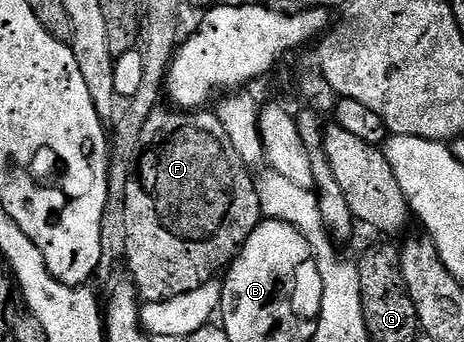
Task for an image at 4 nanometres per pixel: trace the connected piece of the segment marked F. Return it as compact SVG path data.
M155 110L148 118L144 130L140 134L138 143L138 157L134 160L134 168L130 171L128 186L124 190L124 226L126 227L126 254L124 264L130 267L132 283L137 290L139 297L145 303L159 304L172 298L180 298L180 294L188 294L200 286L204 286L208 281L215 279L223 270L229 269L233 264L238 249L241 248L247 238L256 230L256 226L261 224L264 217L260 198L258 197L258 186L255 177L249 176L247 165L232 150L232 141L228 134L224 134L224 126L220 126L220 118L210 110L169 110L162 112Z

